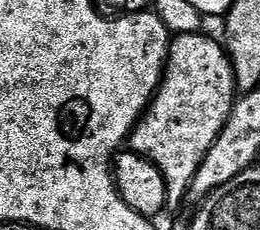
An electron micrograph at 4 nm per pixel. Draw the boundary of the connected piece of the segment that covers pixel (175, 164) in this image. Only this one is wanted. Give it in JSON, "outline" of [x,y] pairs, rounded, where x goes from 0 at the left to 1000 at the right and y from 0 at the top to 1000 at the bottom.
{"outline":[[[688,148],[654,178],[619,374],[488,622],[492,648],[573,687],[627,748],[654,900],[715,874],[735,783],[765,748],[765,713],[781,713],[812,626],[827,626],[858,539],[873,539],[919,409],[862,196],[796,148]]]}

